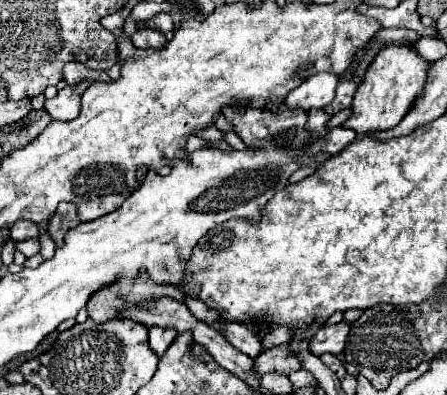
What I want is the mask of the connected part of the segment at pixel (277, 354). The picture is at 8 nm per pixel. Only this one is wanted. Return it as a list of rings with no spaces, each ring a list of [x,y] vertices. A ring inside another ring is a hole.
[[[277,345],[271,349],[265,349],[257,359],[255,359],[255,369],[259,375],[271,373],[271,371],[279,371],[279,373],[293,373],[299,371],[299,359],[295,357],[291,345]]]

